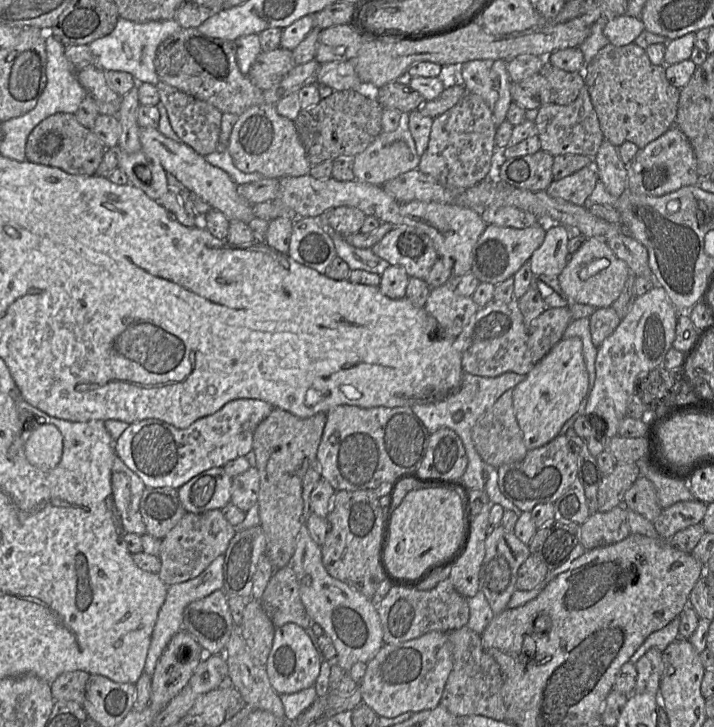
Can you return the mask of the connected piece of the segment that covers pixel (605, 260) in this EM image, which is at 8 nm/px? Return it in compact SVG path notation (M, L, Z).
M591 237L586 238L581 247L569 257L558 276L558 282L568 300L598 309L612 306L628 277L629 266L613 253L606 240Z

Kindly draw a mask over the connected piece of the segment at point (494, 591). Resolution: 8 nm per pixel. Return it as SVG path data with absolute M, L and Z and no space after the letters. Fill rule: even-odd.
M503 526L490 529L485 541L485 550L479 573L479 589L484 593L496 616L508 609L508 603L516 590L518 570L531 553L527 544L520 541L514 532L507 531Z

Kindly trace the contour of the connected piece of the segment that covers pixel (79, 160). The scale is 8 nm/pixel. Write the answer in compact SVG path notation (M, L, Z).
M55 113L42 120L27 138L26 160L61 168L76 175L94 175L107 147L92 129L78 122L73 113Z

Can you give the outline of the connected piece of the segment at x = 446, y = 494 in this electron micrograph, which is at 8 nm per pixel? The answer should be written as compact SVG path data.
M430 486L410 491L392 514L385 561L398 577L414 578L426 567L445 560L462 534L460 494L453 486Z

